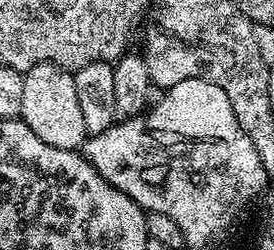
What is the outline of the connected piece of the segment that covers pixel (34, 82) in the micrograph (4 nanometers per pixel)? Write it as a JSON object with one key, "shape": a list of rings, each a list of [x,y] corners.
{"shape":[[[51,62],[37,65],[26,71],[23,79],[25,93],[19,118],[45,144],[61,150],[78,151],[88,137],[85,119],[77,101],[74,77]]]}

